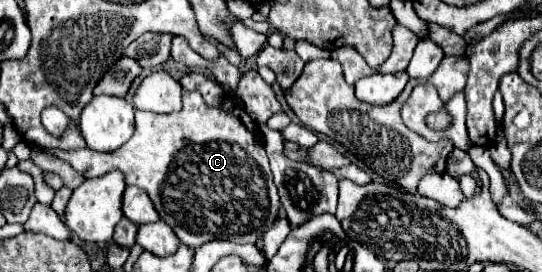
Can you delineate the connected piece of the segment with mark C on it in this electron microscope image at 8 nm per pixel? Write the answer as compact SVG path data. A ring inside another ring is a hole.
M196 90L184 92L182 104L182 110L172 114L136 110L136 130L128 144L122 144L116 152L92 152L90 148L82 148L78 152L42 150L28 144L23 138L21 142L33 151L46 152L64 161L68 160L68 164L76 168L76 172L80 172L84 178L96 178L106 172L120 170L124 174L124 182L142 188L150 196L160 218L174 230L178 240L190 248L198 248L208 240L254 244L272 226L280 210L280 198L272 180L268 156L256 134L256 124L246 124L242 120L242 110L230 100L225 100L216 107L206 106L200 92Z

